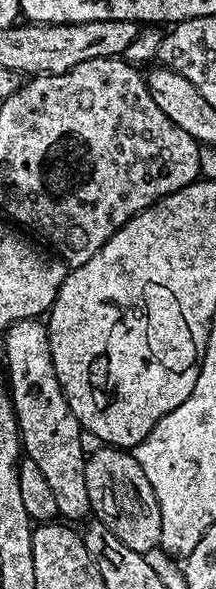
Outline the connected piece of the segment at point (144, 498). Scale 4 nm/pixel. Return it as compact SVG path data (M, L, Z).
M108 445L92 453L86 461L84 481L88 481L88 501L93 518L108 525L128 549L145 553L161 544L162 522L156 493L129 450Z

